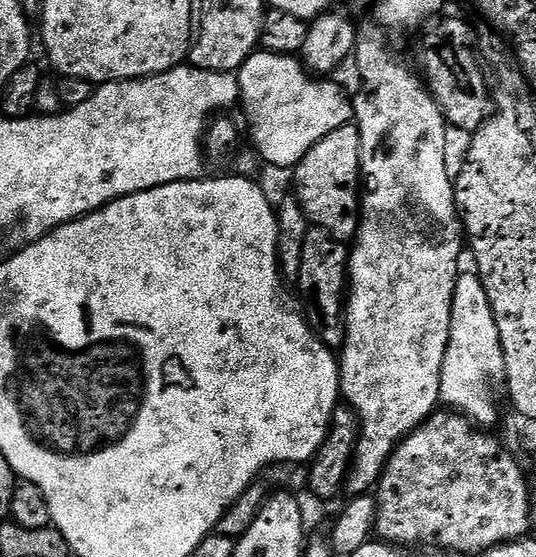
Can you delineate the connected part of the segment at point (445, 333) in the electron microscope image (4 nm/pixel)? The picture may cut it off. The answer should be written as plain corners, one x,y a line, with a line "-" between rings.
367,28
358,33
353,53
353,64
359,71
359,80
363,85
359,93
353,96
353,122
359,128
361,154
359,166
361,176
361,211
359,213
359,228
356,229
353,243
349,248
347,274
349,287
345,293
345,327
341,337
341,349
337,356
339,390
346,407
350,408
357,421
357,439
353,459
345,477
345,488
351,494
367,494
376,487
378,476
382,472
388,457
395,451
396,444
408,435
416,426
422,425
432,412
440,407
439,391
441,390
441,366
447,353
447,343
451,340
451,303
455,293
455,281
461,275
459,269
459,255
465,252
465,237
463,235
463,221
455,211
455,185
452,177
447,177
447,132
449,125
443,119
443,110
439,103
431,97
424,81
418,75
411,76
411,72
391,53
387,45
387,36
379,28

